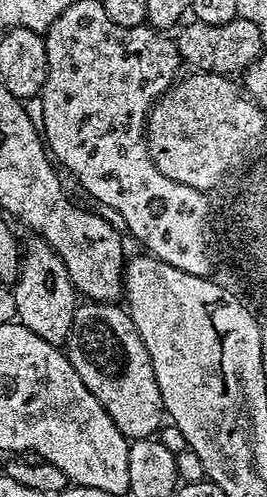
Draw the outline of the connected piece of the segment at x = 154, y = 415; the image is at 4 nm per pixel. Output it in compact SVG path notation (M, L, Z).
M83 301L75 309L64 353L88 392L100 400L104 412L112 416L112 424L120 428L122 435L128 440L148 438L159 433L162 418L164 422L162 393L160 384L156 384L148 348L129 313L120 307L109 302Z

